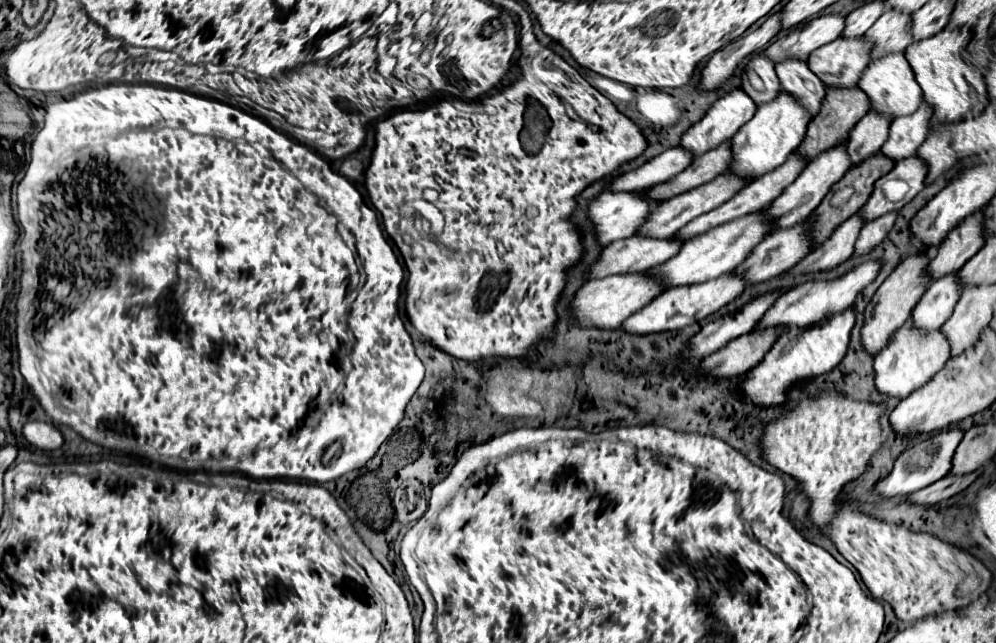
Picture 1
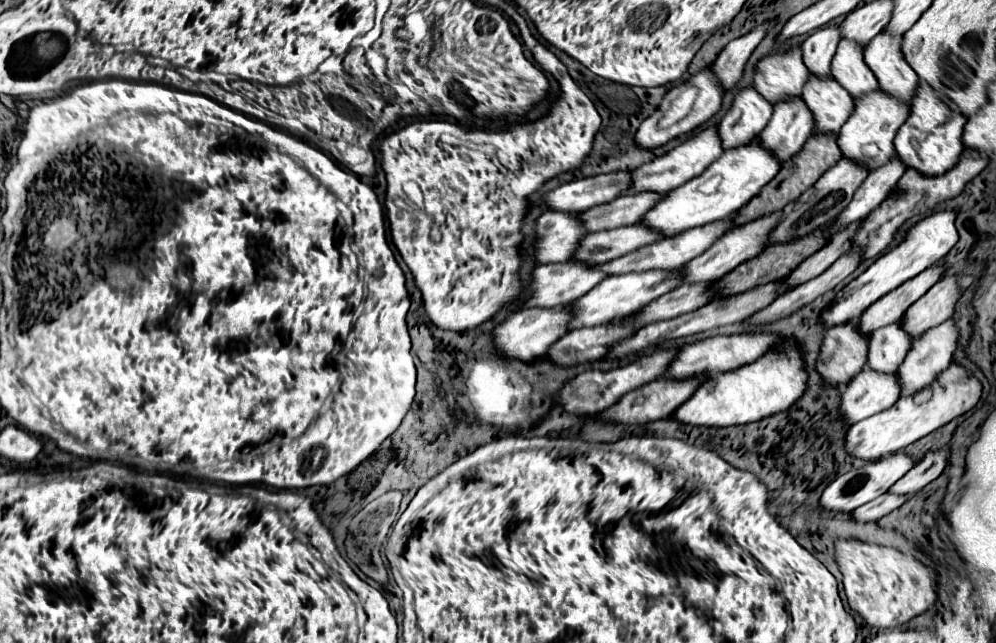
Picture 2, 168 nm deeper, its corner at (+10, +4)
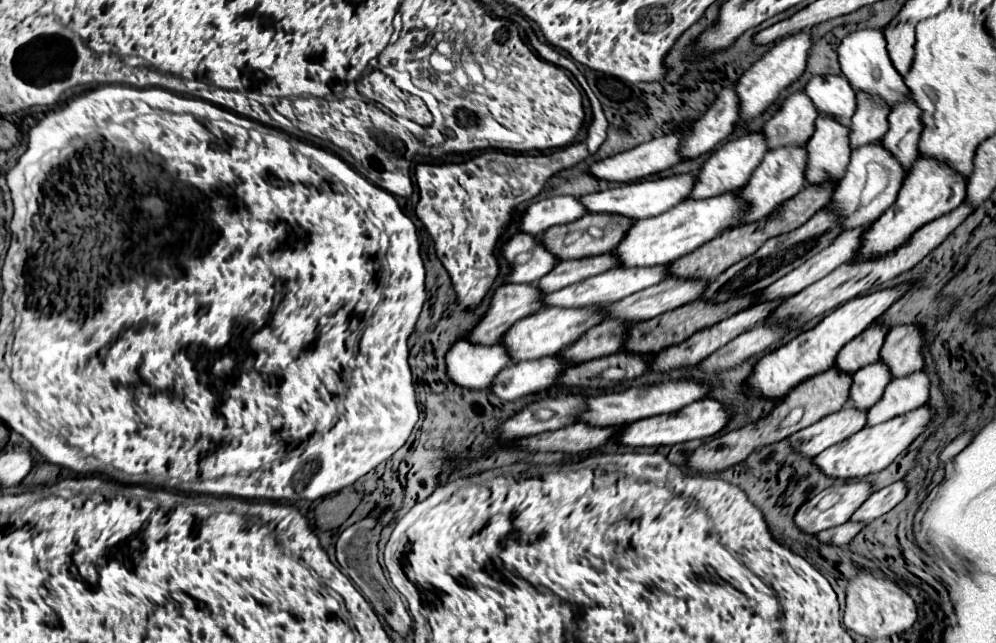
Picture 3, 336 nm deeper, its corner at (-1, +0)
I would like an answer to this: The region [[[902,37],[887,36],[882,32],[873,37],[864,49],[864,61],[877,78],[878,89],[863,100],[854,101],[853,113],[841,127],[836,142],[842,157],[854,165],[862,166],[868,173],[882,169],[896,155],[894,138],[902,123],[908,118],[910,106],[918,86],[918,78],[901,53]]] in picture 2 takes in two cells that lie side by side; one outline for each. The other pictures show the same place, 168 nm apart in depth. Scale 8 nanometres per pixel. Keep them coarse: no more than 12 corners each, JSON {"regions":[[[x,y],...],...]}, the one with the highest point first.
{"regions":[[[882,32],[864,49],[878,90],[912,105],[918,78],[902,37]],[[878,89],[854,101],[836,138],[842,157],[868,173],[896,155],[909,113]]]}

